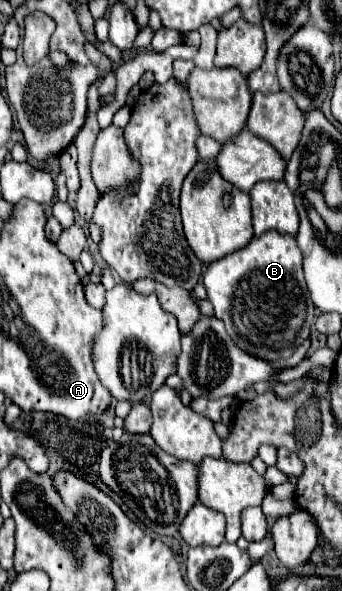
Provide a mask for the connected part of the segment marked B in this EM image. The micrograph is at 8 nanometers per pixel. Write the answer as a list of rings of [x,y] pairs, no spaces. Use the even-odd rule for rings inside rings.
[[[264,232],[262,236],[254,236],[242,250],[210,262],[202,282],[208,290],[208,300],[214,306],[214,316],[226,324],[228,336],[234,340],[234,344],[238,344],[238,348],[242,348],[242,352],[258,356],[266,362],[288,358],[310,336],[314,324],[314,304],[302,276],[302,252],[296,246],[294,236],[280,232]]]

